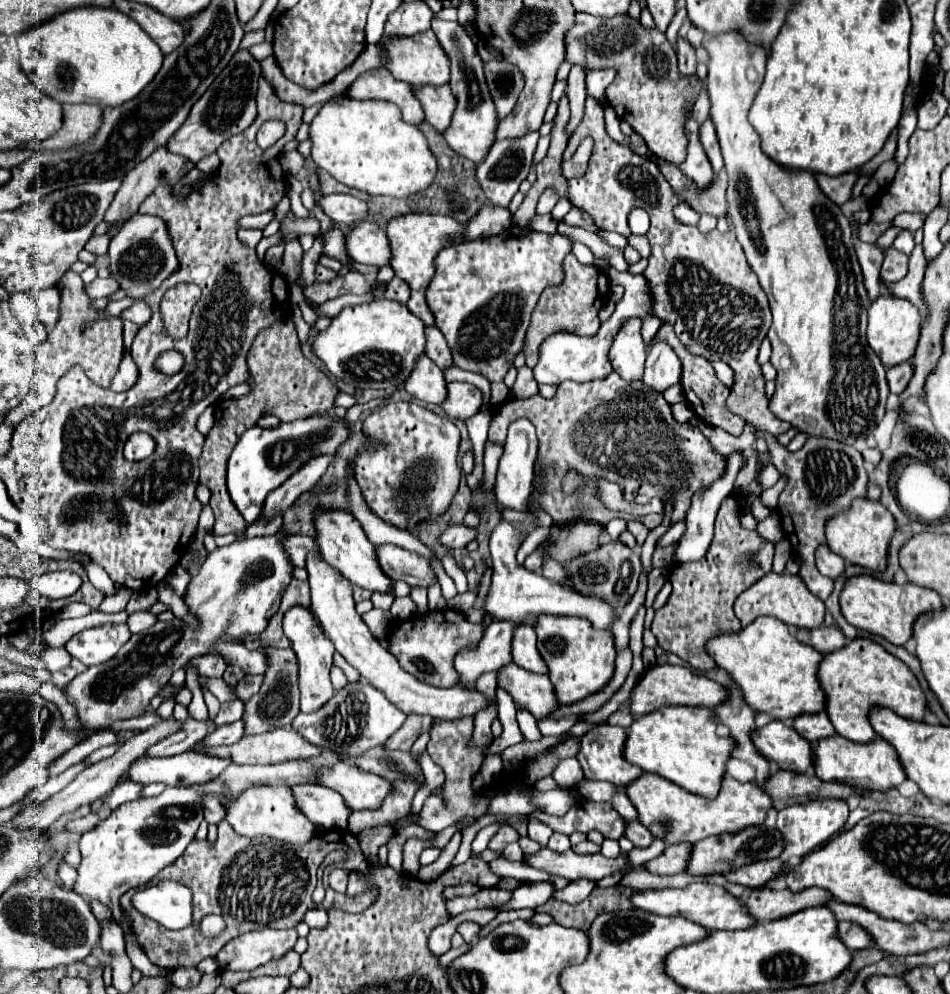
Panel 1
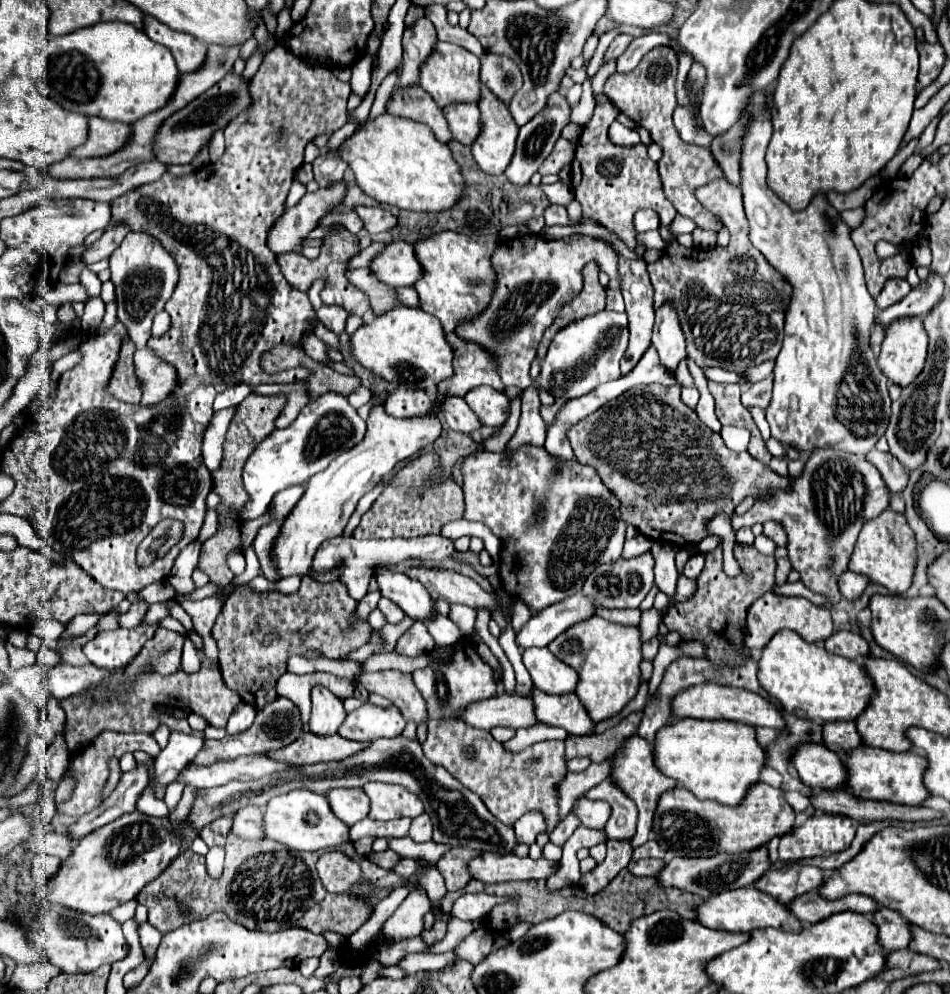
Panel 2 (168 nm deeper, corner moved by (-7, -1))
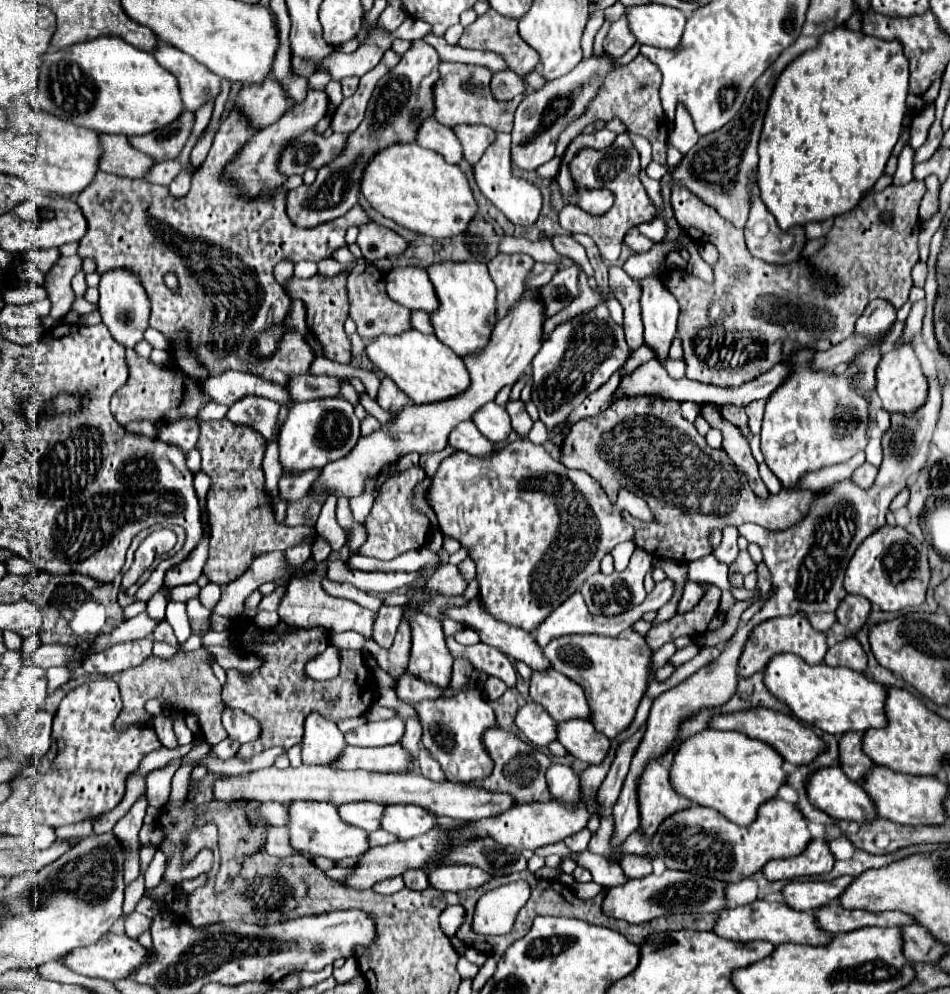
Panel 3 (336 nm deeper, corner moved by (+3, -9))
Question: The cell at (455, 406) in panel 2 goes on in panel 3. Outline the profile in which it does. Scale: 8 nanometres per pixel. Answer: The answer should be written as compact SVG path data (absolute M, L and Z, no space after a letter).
M459 422L459 426L455 426L455 430L449 434L449 446L473 456L489 456L493 452L491 440L487 440L473 426L473 422Z

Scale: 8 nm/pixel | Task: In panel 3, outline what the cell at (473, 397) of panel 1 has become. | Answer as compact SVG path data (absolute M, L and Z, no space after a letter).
M487 402L487 406L481 406L475 412L475 418L471 418L475 426L481 430L483 436L487 436L491 442L503 442L507 440L511 432L511 422L509 414L505 412L503 406L495 402Z

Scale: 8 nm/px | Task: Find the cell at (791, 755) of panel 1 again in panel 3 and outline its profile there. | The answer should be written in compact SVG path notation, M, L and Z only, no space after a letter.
M839 766L819 768L807 782L811 804L835 820L869 822L877 816L871 798L861 784L849 780Z

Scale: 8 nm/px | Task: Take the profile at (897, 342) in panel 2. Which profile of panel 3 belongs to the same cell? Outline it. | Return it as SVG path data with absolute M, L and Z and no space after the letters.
M895 346L895 350L883 354L877 366L877 394L883 400L883 408L887 412L911 414L925 402L927 380L921 372L921 364L913 352L913 346Z

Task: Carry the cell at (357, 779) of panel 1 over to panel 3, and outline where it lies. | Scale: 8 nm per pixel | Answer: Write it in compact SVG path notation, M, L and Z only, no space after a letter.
M395 804L387 806L387 810L383 812L381 828L395 834L399 840L409 840L425 834L427 830L433 828L433 824L435 824L433 814L429 814L421 806Z

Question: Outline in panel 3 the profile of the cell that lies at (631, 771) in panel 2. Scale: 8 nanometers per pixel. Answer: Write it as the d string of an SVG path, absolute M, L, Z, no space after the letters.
M647 762L647 770L643 770L643 774L639 776L639 812L641 812L641 830L647 838L651 838L655 834L655 830L659 828L659 824L671 816L673 812L679 812L683 808L689 808L693 802L679 796L671 784L669 784L669 770L663 768L659 762Z

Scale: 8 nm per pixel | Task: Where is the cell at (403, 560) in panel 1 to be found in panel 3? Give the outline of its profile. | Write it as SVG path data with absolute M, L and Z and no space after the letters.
M473 598L471 602L467 602L465 606L449 606L443 610L449 618L453 618L455 622L461 622L463 626L467 628L473 628L479 636L481 636L481 642L489 644L489 646L495 646L497 650L501 650L503 654L507 654L509 658L513 660L523 660L527 666L531 666L533 670L547 670L549 668L549 662L545 660L541 648L537 646L533 634L521 630L521 628L515 628L515 626L509 626L505 622L499 622L495 620L483 606L483 602L479 598Z

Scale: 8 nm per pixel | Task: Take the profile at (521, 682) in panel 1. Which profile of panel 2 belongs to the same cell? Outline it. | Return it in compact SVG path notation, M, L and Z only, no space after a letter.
M535 690L533 702L537 702L537 718L541 718L543 724L565 728L573 736L591 736L595 732L595 722L575 694L563 694L557 698Z

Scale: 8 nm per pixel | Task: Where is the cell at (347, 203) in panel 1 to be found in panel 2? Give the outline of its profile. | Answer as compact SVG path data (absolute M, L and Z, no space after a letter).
M361 206L355 210L363 224L365 224L365 230L369 234L379 234L379 232L389 232L391 228L397 226L397 218L385 210L385 208L367 208L367 206Z

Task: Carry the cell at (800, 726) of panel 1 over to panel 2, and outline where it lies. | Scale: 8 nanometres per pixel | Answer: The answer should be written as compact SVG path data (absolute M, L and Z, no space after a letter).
M829 722L829 724L825 724L825 742L823 744L843 758L851 750L861 746L863 740L861 740L861 734L857 732L855 722Z

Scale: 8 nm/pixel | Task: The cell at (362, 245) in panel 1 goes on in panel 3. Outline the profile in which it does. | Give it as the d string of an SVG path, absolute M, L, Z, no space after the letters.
M419 266L391 268L387 272L387 294L391 300L409 310L433 312L437 306L435 288L427 272Z

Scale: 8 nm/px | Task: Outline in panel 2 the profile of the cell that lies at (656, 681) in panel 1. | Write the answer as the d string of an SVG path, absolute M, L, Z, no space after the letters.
M707 684L707 686L693 686L685 692L679 694L677 700L673 700L673 710L679 718L699 718L699 720L733 720L733 722L743 722L749 726L767 726L777 732L785 730L785 718L781 710L765 700L763 696L747 690L733 690L729 686L717 686L717 684Z

